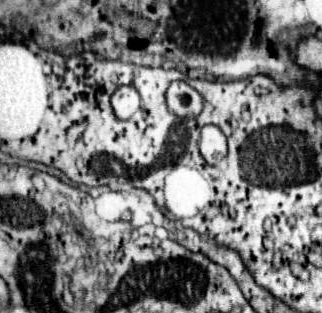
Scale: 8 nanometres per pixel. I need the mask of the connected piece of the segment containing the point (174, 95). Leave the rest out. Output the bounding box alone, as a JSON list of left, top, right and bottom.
[165,82,201,118]

